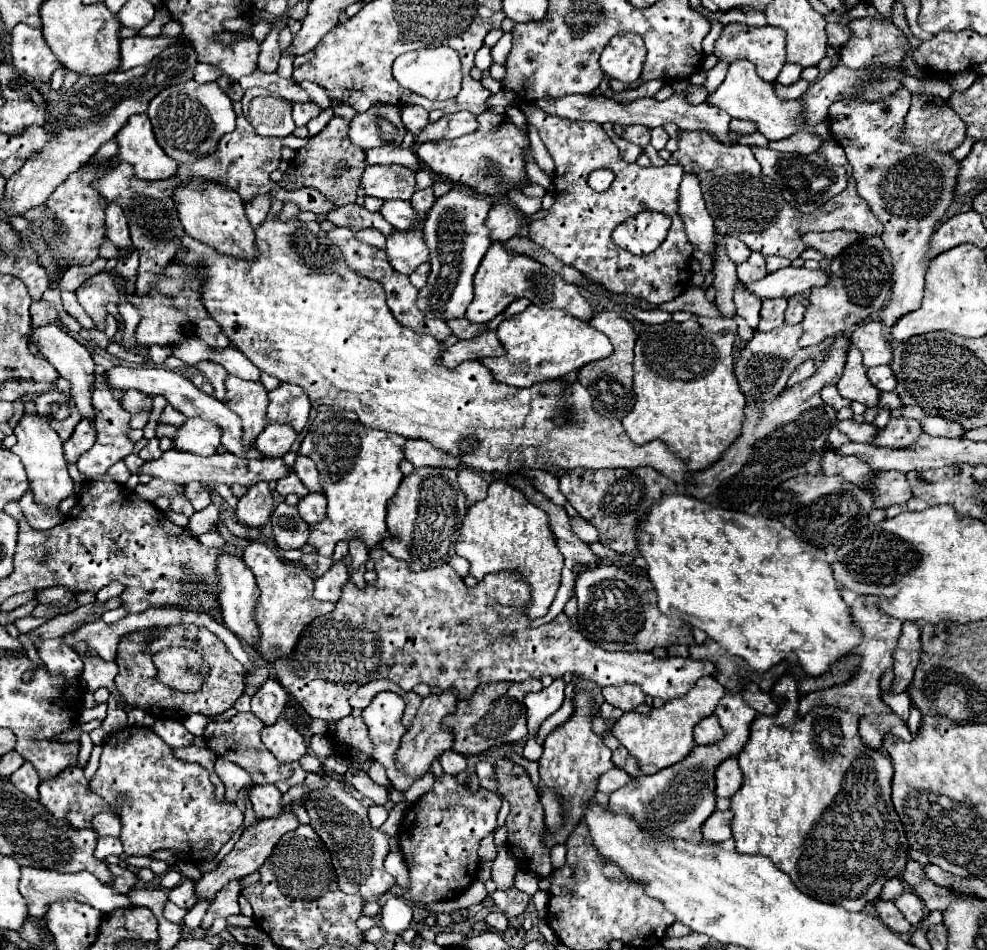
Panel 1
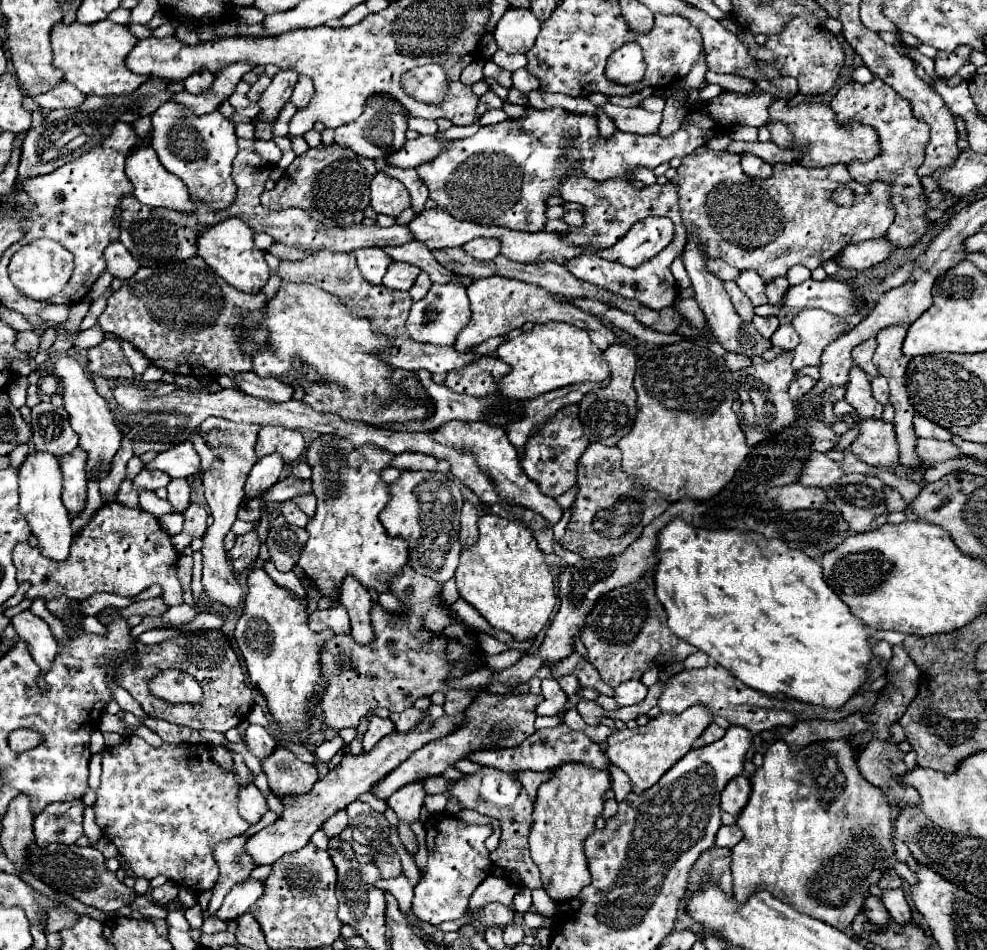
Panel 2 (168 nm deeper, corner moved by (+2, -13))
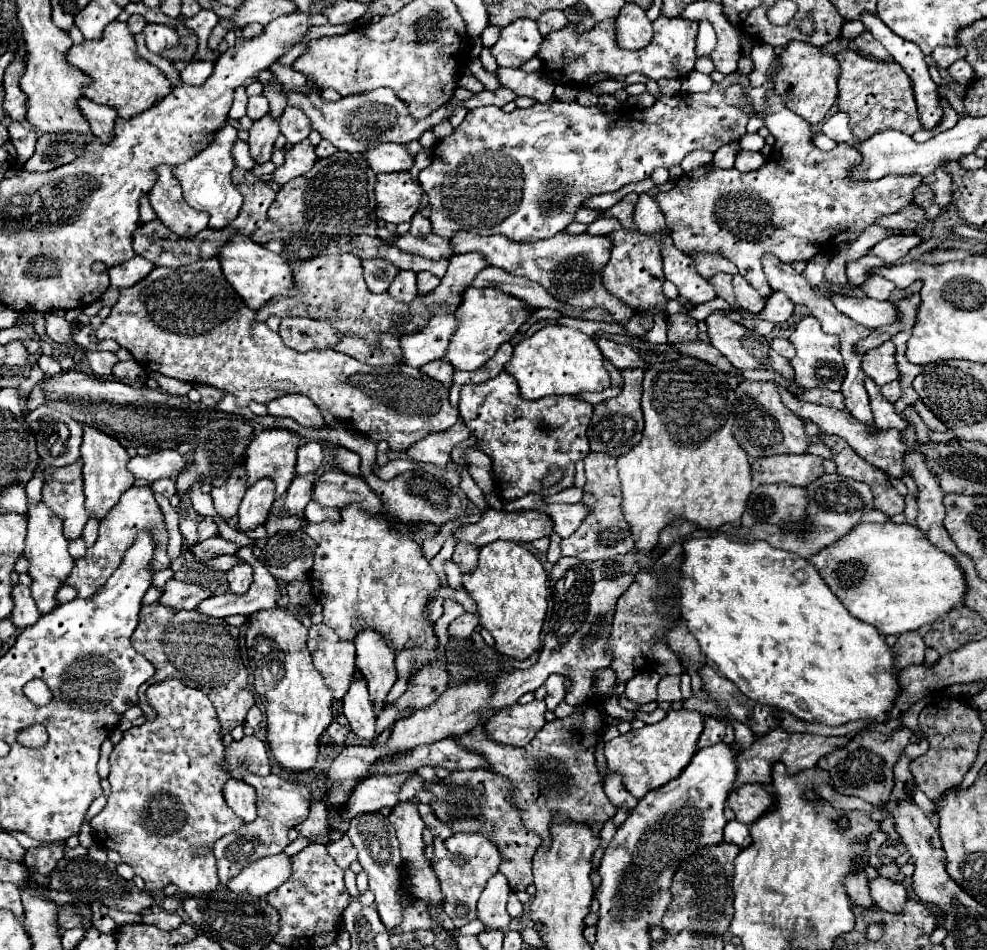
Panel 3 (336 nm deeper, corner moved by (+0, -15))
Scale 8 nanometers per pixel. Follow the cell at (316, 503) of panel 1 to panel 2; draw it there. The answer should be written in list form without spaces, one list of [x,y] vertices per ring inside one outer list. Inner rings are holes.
[[[284,501],[284,503],[280,503],[280,513],[284,515],[286,523],[298,525],[298,527],[306,527],[306,523],[308,523],[306,513],[300,511],[300,507],[298,507],[294,501]]]

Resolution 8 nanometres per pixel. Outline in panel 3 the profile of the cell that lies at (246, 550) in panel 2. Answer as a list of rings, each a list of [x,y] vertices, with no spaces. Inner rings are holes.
[[[240,561],[226,573],[226,577],[230,583],[230,591],[236,595],[242,595],[248,591],[248,587],[252,583],[252,567],[248,563]]]

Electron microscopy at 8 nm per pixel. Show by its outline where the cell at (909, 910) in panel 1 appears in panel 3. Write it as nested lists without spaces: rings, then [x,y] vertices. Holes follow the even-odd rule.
[[[874,879],[870,881],[870,891],[874,897],[874,903],[888,911],[888,913],[902,913],[908,897],[906,897],[906,889],[900,883],[890,883],[888,879]]]

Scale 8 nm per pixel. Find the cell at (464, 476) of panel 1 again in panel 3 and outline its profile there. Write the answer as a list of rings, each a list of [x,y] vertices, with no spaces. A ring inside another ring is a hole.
[[[458,541],[454,555],[452,555],[452,561],[460,567],[462,573],[472,571],[478,561],[478,547],[474,547],[472,543],[466,543],[466,541]]]

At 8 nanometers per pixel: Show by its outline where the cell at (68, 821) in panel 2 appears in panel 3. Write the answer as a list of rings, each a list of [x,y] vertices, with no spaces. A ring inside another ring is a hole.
[[[46,843],[42,847],[28,849],[24,859],[26,863],[30,863],[30,867],[34,867],[34,871],[38,871],[40,875],[48,875],[62,859],[62,855],[64,855],[62,843]]]

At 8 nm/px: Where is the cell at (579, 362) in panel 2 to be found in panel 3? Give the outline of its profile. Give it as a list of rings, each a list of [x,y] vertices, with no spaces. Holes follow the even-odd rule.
[[[546,325],[532,337],[518,343],[504,369],[518,381],[522,399],[576,395],[582,391],[602,391],[610,387],[610,375],[596,341],[578,329],[562,325]]]

